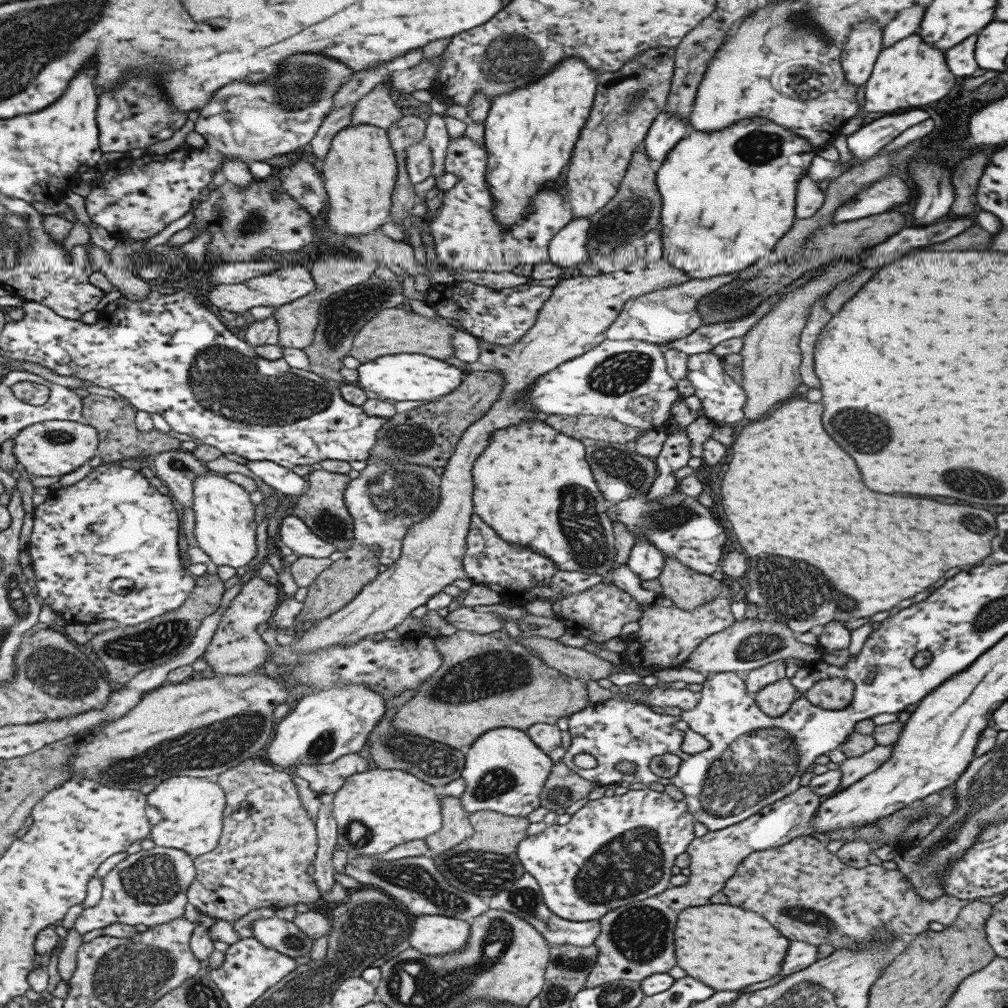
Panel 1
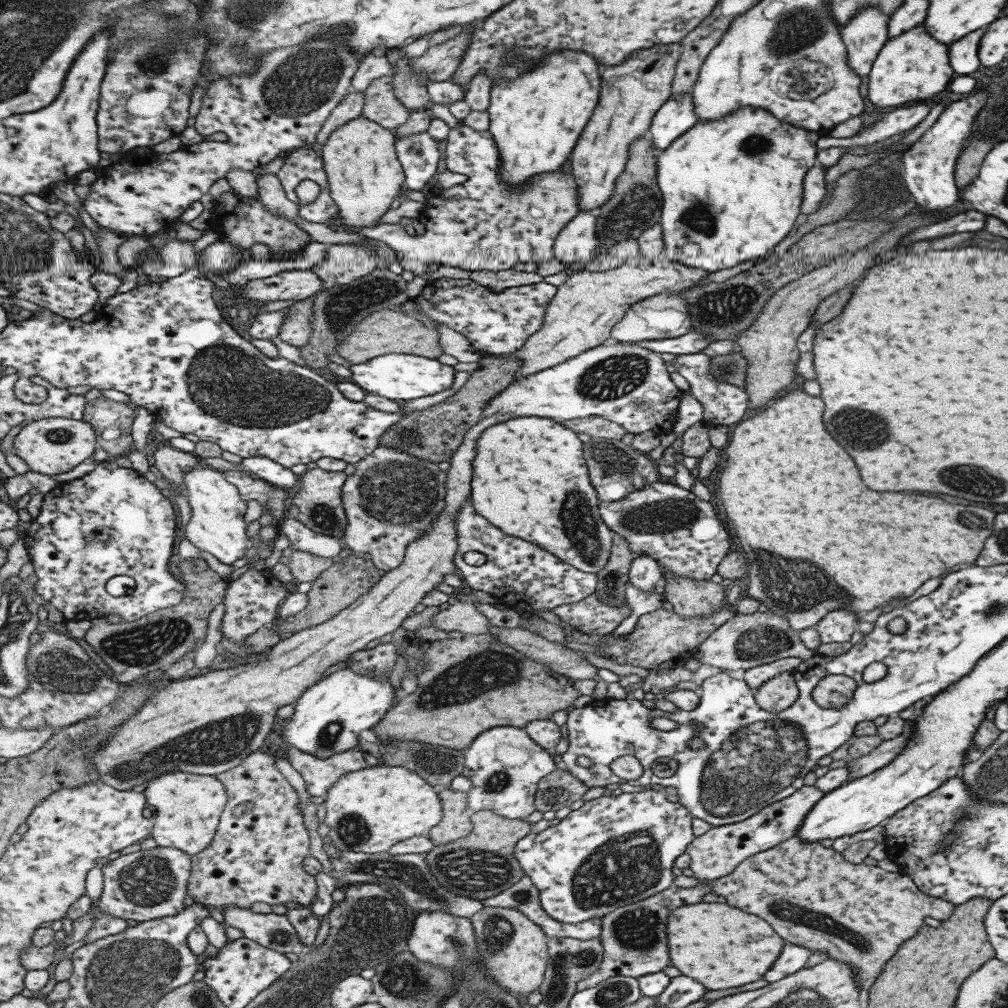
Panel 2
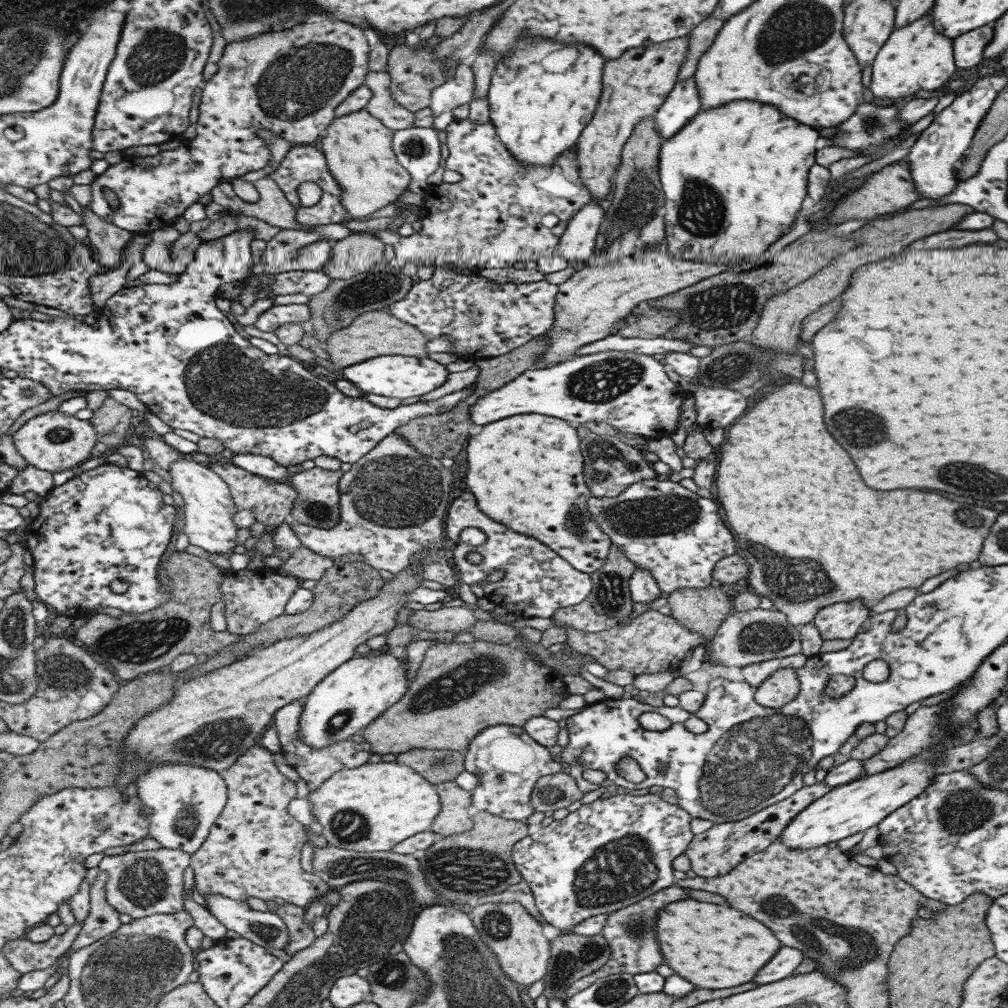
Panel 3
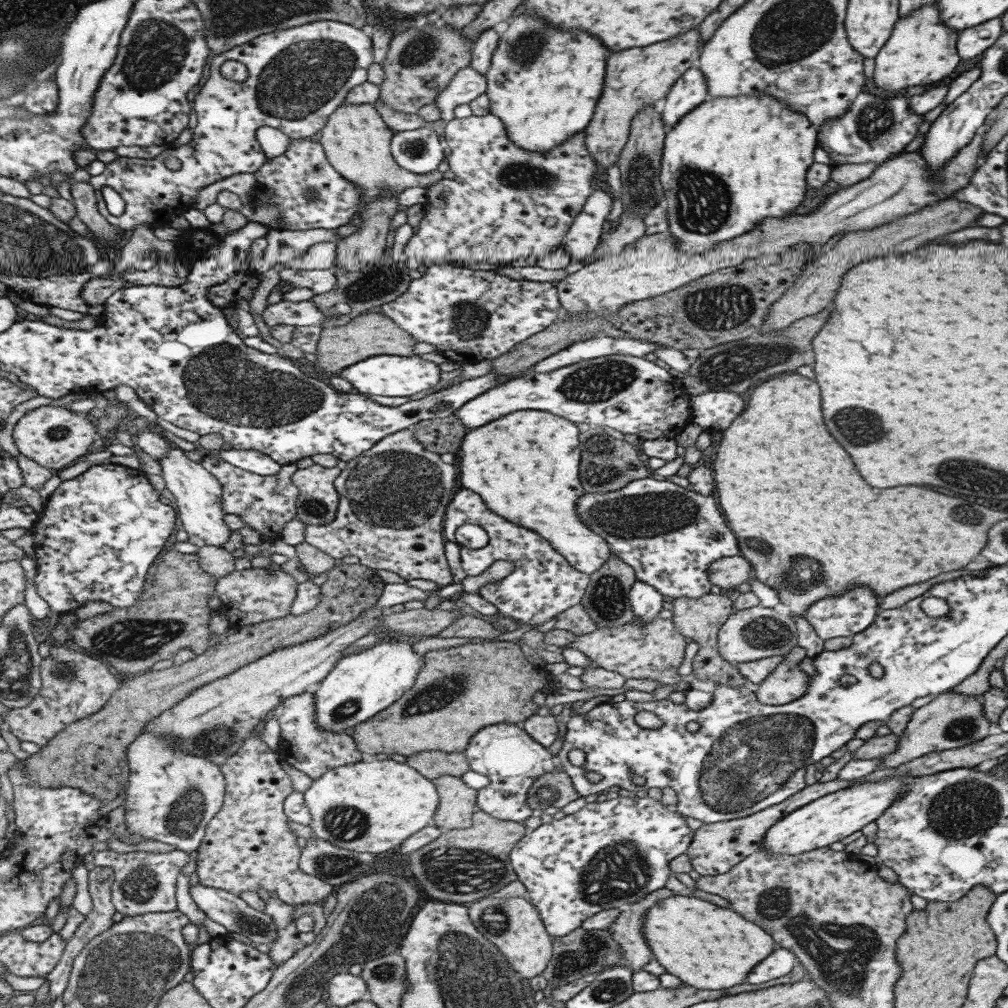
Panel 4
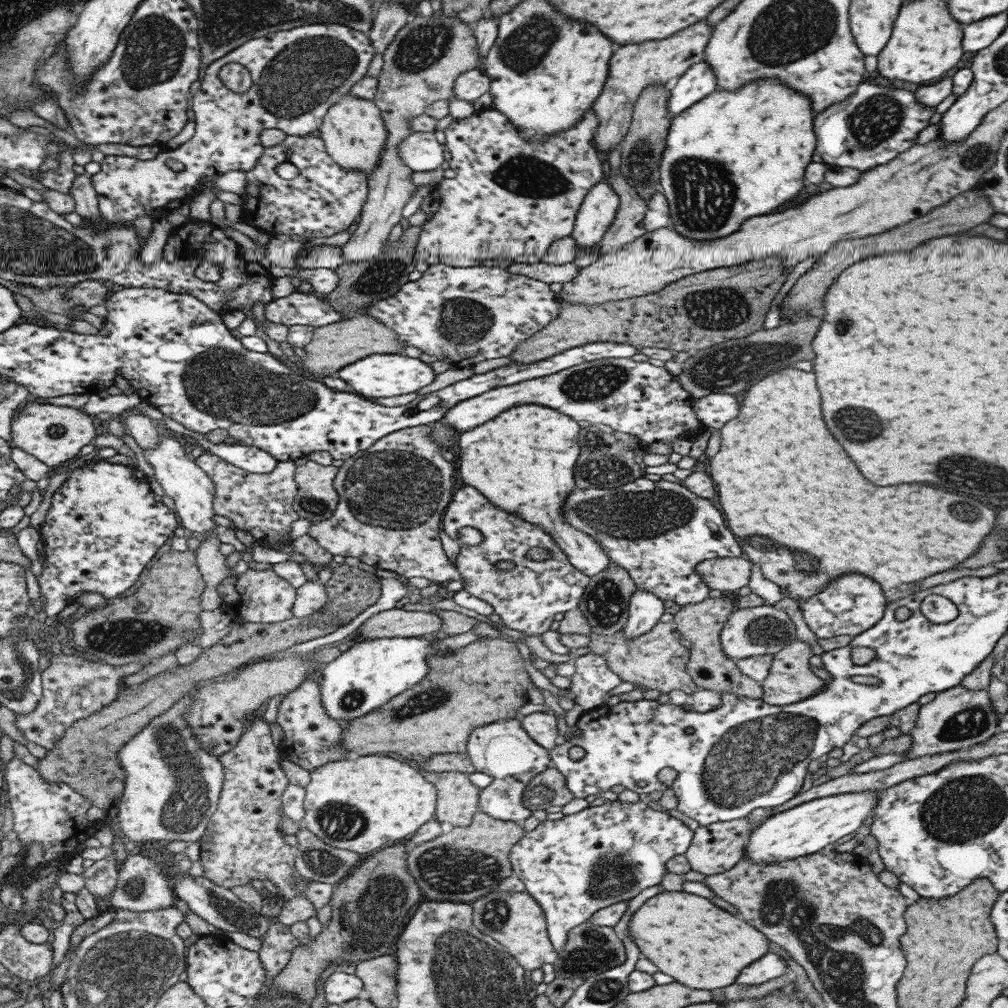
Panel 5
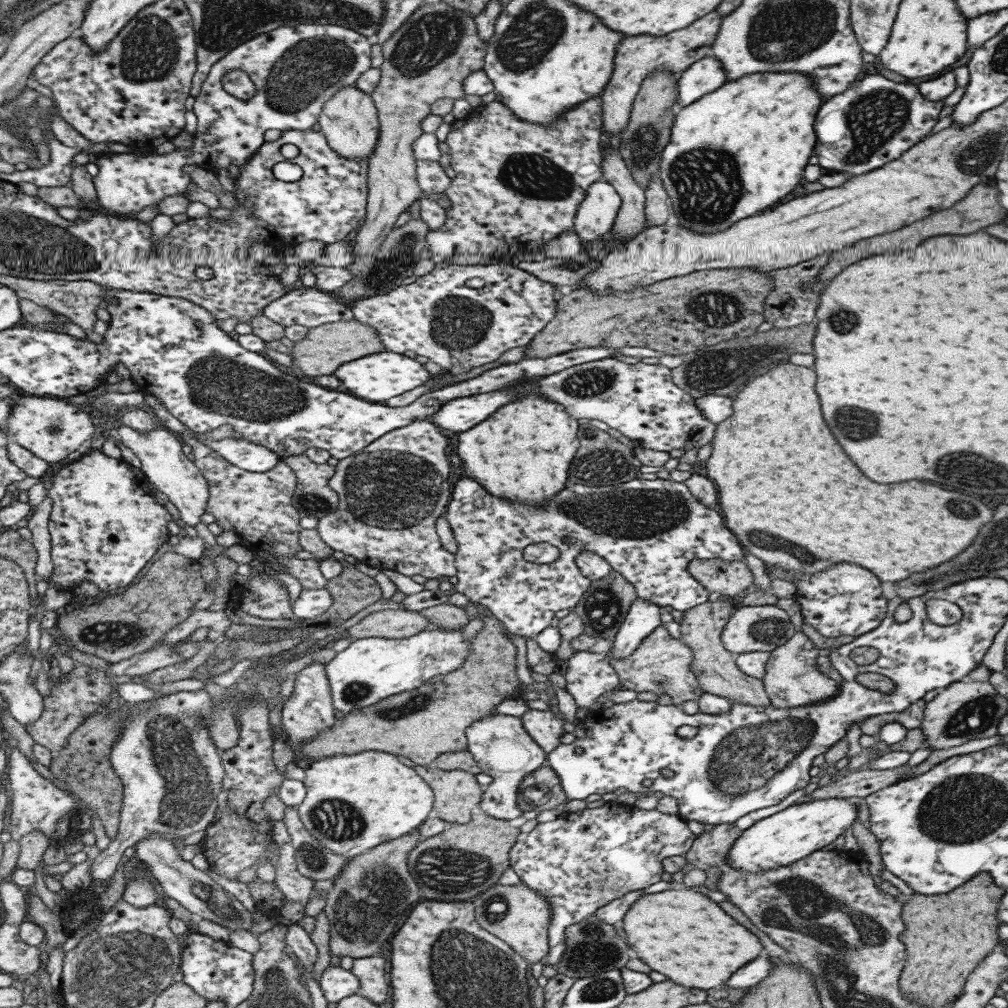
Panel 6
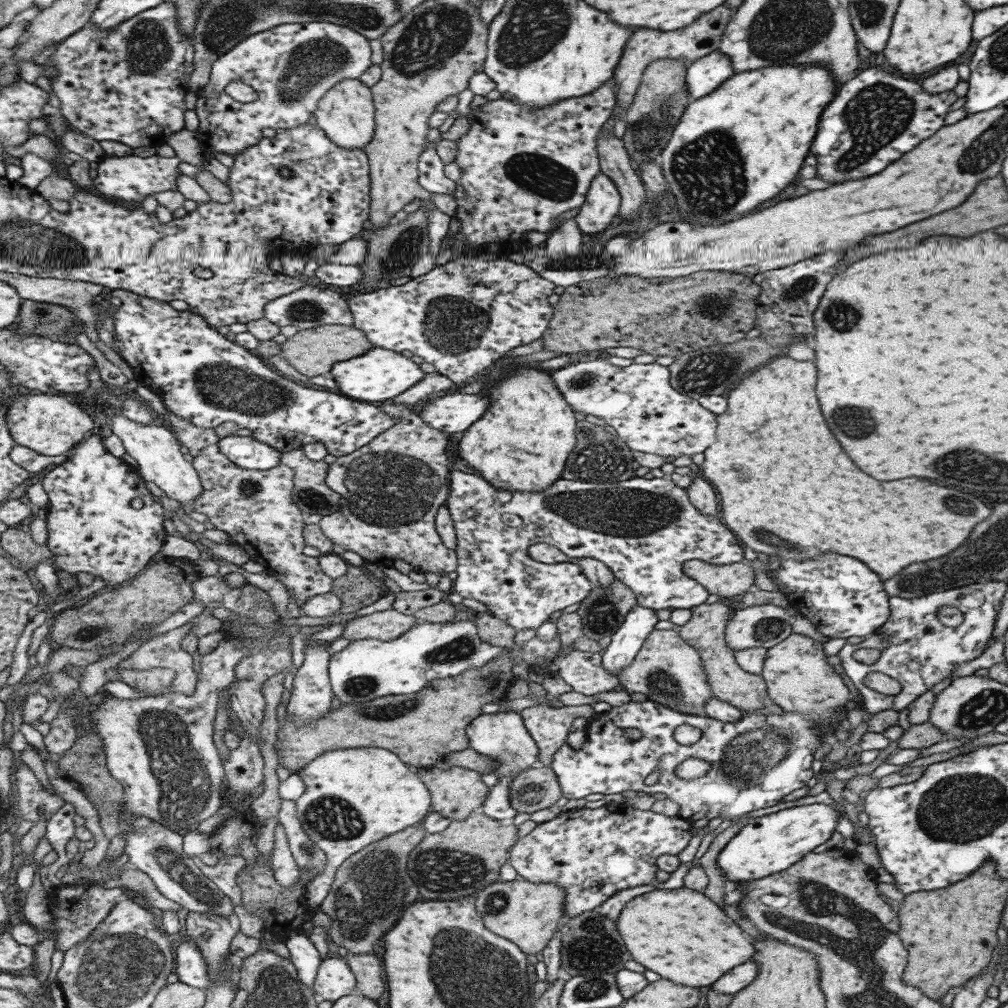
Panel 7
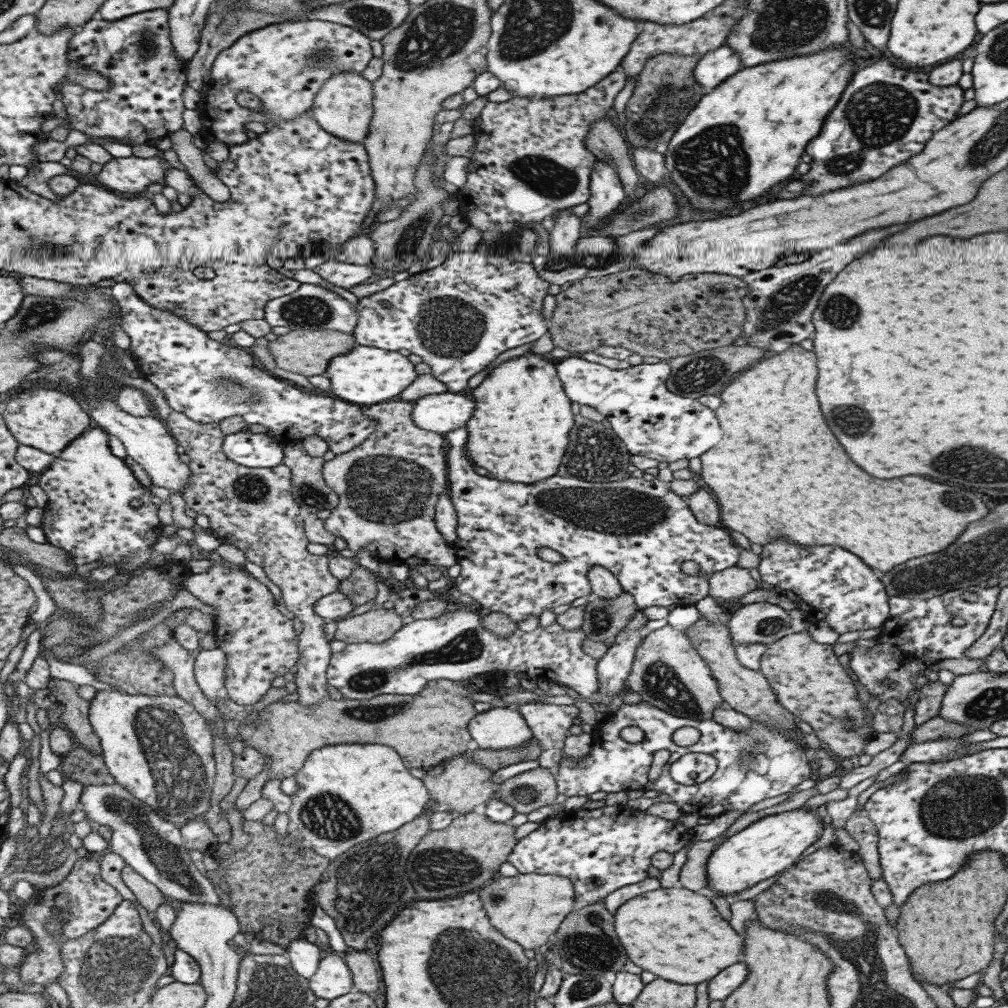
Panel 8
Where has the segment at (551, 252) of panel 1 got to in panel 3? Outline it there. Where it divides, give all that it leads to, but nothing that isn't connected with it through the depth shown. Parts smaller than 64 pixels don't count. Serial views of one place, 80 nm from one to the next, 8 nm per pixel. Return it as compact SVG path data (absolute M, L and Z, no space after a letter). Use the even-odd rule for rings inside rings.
M590 199L569 219L555 248L555 254L563 257L567 264L579 261L589 263L594 260L595 234L597 234L597 229L600 228L599 224L603 221L605 204L606 200L596 201L595 199Z

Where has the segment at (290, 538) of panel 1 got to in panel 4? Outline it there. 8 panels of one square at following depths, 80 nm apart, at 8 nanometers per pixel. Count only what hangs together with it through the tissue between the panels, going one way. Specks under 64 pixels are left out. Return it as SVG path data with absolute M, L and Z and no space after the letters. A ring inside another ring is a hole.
M413 428L388 434L359 457L346 462L333 479L333 487L338 495L333 522L325 526L306 525L303 530L304 542L333 559L355 556L359 559L359 565L367 569L390 570L405 581L421 578L431 580L439 587L447 586L453 578L444 554L442 524L446 506L454 496L454 472L451 464L442 462L438 454L425 450L416 441Z

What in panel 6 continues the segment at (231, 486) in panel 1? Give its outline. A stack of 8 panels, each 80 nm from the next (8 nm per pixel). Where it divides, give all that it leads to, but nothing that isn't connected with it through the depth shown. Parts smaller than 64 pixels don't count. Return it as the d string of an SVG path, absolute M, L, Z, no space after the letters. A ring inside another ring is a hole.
M120 422L116 428L116 434L121 444L129 448L141 463L140 469L147 481L154 485L157 491L163 493L178 510L182 524L195 528L201 523L200 516L205 513L209 487L201 471L181 451L182 442L179 439L176 440L173 433L161 425L142 433Z

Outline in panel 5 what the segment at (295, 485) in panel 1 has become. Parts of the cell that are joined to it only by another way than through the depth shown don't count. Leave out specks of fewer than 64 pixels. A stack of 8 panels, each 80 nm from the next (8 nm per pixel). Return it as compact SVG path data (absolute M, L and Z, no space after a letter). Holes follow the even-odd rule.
M163 415L163 423L166 429L178 432L193 438L203 450L209 451L211 454L218 456L221 460L225 460L229 464L240 468L248 473L265 474L271 472L275 468L277 461L265 451L259 450L257 447L240 445L235 442L231 443L210 443L202 434L187 430L179 422L175 422L172 418Z

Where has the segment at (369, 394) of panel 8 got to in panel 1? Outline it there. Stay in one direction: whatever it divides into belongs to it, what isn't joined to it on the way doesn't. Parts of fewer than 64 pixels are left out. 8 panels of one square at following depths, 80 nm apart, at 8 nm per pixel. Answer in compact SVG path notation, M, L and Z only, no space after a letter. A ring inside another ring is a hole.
M423 354L381 355L360 363L357 370L358 386L371 390L389 400L435 400L449 394L465 376L465 372L455 366Z

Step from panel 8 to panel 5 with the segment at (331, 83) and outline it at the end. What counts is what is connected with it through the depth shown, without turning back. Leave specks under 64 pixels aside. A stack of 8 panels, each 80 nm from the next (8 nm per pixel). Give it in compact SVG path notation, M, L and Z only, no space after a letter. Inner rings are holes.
M349 93L342 94L340 99L326 110L318 130L318 138L321 138L326 153L342 166L342 169L361 171L367 180L372 168L378 163L387 140L387 131L374 102Z

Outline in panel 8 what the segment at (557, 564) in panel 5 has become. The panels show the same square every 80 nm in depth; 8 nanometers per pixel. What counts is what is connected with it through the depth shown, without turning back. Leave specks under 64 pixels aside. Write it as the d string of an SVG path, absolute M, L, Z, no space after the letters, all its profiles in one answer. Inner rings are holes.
M466 425L443 434L449 448L446 455L448 494L455 508L456 540L453 543L459 574L451 581L460 594L467 594L484 612L509 616L511 622L523 621L529 615L539 618L544 608L571 603L575 598L590 594L586 577L593 566L608 570L628 592L638 609L647 606L689 606L708 594L706 578L718 570L729 568L744 555L723 526L711 527L697 522L686 500L669 491L669 483L629 477L605 483L584 482L557 474L534 484L499 482L480 472L466 456ZM549 548L559 552L563 562L552 565L539 560L535 551ZM687 563L700 566L698 575L685 574L680 566Z

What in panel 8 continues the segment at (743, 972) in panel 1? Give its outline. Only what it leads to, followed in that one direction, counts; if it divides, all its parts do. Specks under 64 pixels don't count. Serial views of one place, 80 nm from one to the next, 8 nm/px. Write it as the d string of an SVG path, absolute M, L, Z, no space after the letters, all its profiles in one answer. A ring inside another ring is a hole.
M681 886L662 888L644 892L623 902L615 909L613 930L621 946L627 952L627 958L647 970L655 977L676 984L699 984L703 980L713 978L717 972L727 968L729 964L737 962L737 954L741 950L743 936L735 934L729 924L719 913L715 912L713 903L705 896L687 890Z

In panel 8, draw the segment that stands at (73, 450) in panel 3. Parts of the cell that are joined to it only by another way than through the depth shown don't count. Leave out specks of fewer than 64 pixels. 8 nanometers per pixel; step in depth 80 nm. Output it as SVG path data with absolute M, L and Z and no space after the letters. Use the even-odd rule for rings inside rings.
M36 386L21 391L5 403L3 413L9 430L21 445L32 446L54 455L67 449L83 434L83 430L89 428L89 416L81 410L79 402L55 388Z

